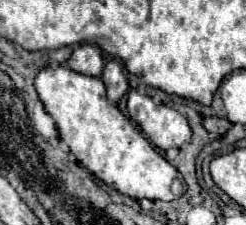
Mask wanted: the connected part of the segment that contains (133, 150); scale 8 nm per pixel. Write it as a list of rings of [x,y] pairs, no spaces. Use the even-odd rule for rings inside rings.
[[[57,66],[55,70],[43,68],[35,78],[35,88],[45,110],[57,124],[61,142],[77,156],[79,164],[91,170],[109,188],[135,200],[177,200],[183,196],[187,186],[181,172],[147,142],[115,104],[107,100],[101,78],[77,74],[65,66]]]

